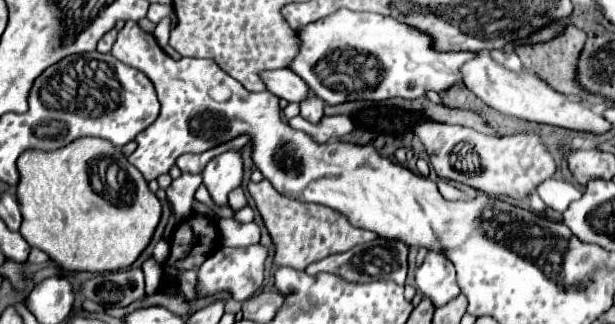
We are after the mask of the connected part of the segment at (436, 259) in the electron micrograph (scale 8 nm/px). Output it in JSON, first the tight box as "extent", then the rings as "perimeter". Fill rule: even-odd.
{"extent":[416,252,460,308],"perimeter":[[[428,252],[424,264],[418,268],[416,288],[434,304],[434,308],[448,304],[460,294],[452,264],[446,260],[446,256],[434,252]]]}

